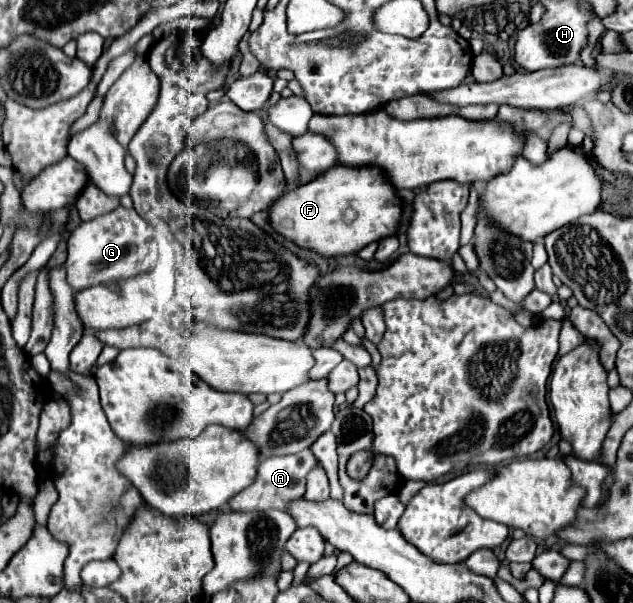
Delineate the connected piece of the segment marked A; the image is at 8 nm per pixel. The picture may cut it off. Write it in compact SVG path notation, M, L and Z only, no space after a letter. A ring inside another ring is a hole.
M308 448L298 454L262 458L254 484L250 484L250 488L244 488L242 492L238 492L238 496L234 496L234 500L230 500L228 504L230 510L238 510L238 512L260 512L260 510L270 510L270 508L286 510L286 502L304 494L306 472L310 472L314 464L318 464L318 460L314 460L314 454Z

